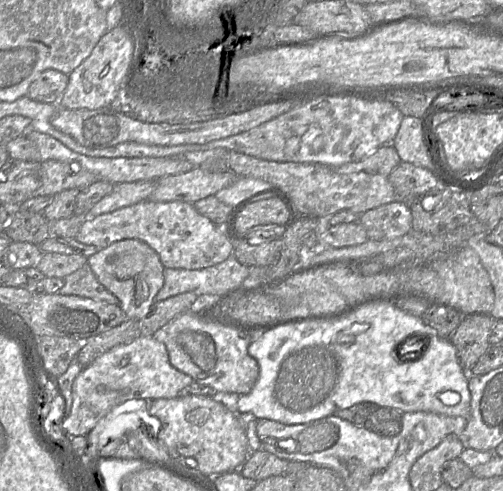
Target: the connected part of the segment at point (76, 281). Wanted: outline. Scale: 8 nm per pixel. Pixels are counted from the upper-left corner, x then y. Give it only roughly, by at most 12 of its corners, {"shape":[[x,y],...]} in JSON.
{"shape":[[88,262],[65,277],[59,293],[119,306]]}

